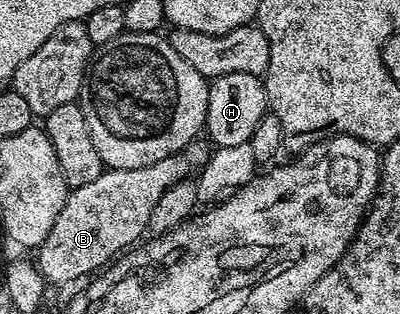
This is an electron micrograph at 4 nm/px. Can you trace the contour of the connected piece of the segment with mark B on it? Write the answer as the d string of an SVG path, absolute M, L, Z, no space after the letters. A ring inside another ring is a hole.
M195 139L189 141L180 151L176 151L176 155L168 155L168 159L148 163L148 167L106 169L100 175L100 179L92 179L92 183L84 183L84 187L70 189L64 199L64 208L61 209L60 216L56 223L52 223L52 231L48 231L48 239L44 239L44 243L36 250L38 270L47 282L54 286L78 281L81 277L89 278L103 267L109 266L119 254L129 250L143 236L142 232L147 232L152 210L156 208L160 195L164 195L164 191L168 191L176 183L193 178L206 166L211 152L212 145L209 140Z

